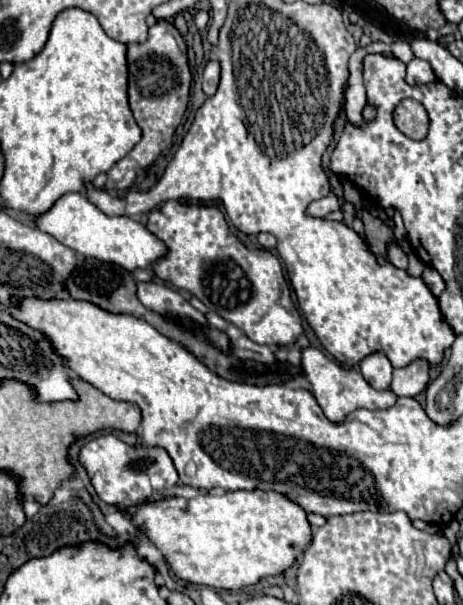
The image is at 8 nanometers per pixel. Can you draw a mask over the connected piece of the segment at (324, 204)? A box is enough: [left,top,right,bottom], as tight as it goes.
[309,193,341,217]

